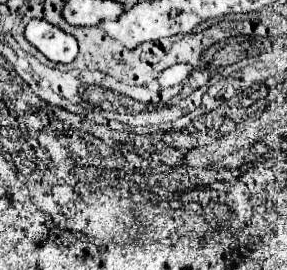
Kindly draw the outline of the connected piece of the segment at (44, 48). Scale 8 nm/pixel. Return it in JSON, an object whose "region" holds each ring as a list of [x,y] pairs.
{"region":[[[31,19],[31,23],[27,23],[25,39],[37,51],[41,51],[49,61],[71,63],[77,57],[75,37],[69,33],[63,33],[59,27],[43,19]]]}

